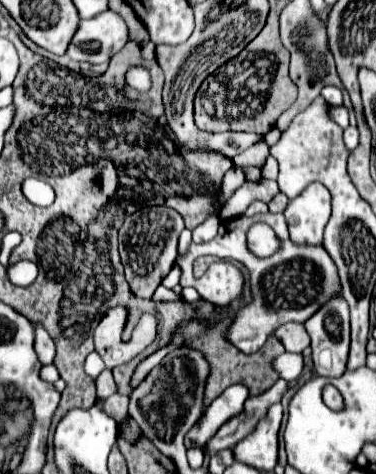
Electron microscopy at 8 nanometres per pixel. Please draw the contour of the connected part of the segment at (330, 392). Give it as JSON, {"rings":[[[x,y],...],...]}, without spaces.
{"rings":[[[327,385],[325,391],[323,391],[323,401],[331,407],[331,409],[341,409],[343,407],[343,397],[341,393],[333,387],[333,385]]]}

